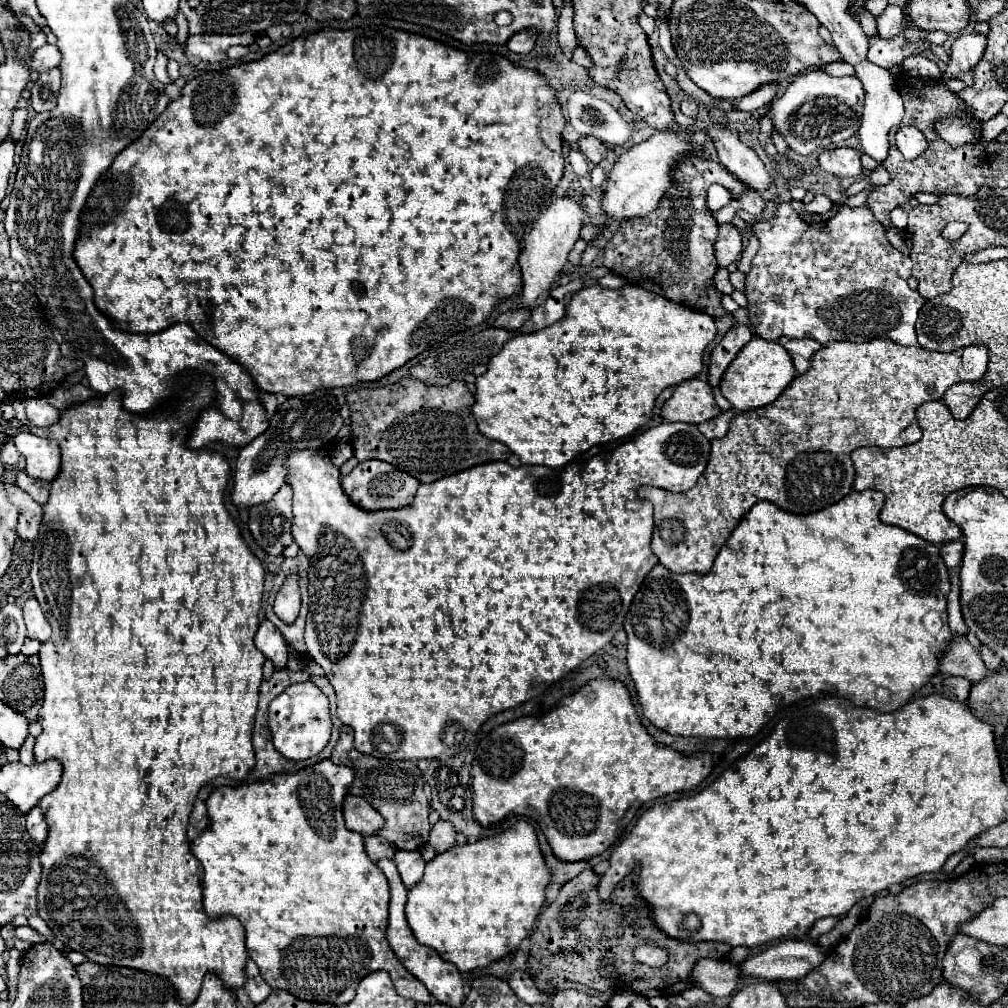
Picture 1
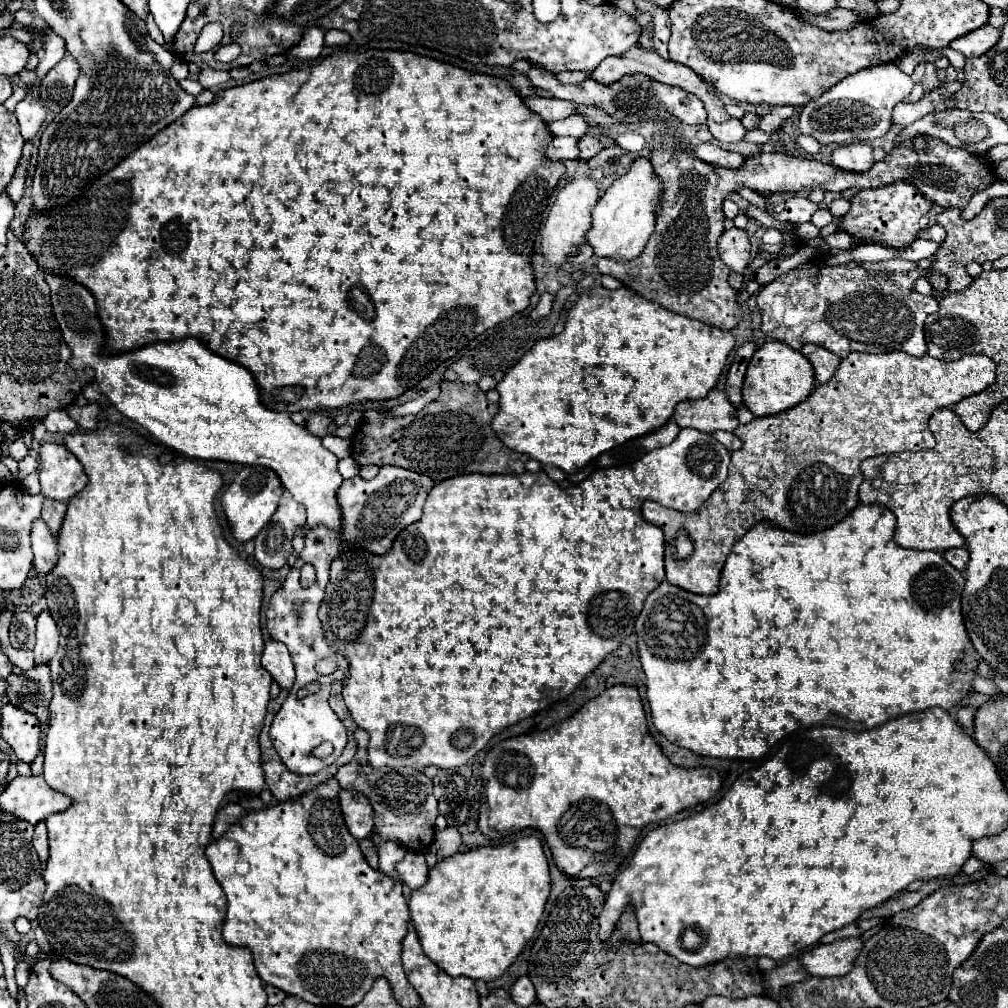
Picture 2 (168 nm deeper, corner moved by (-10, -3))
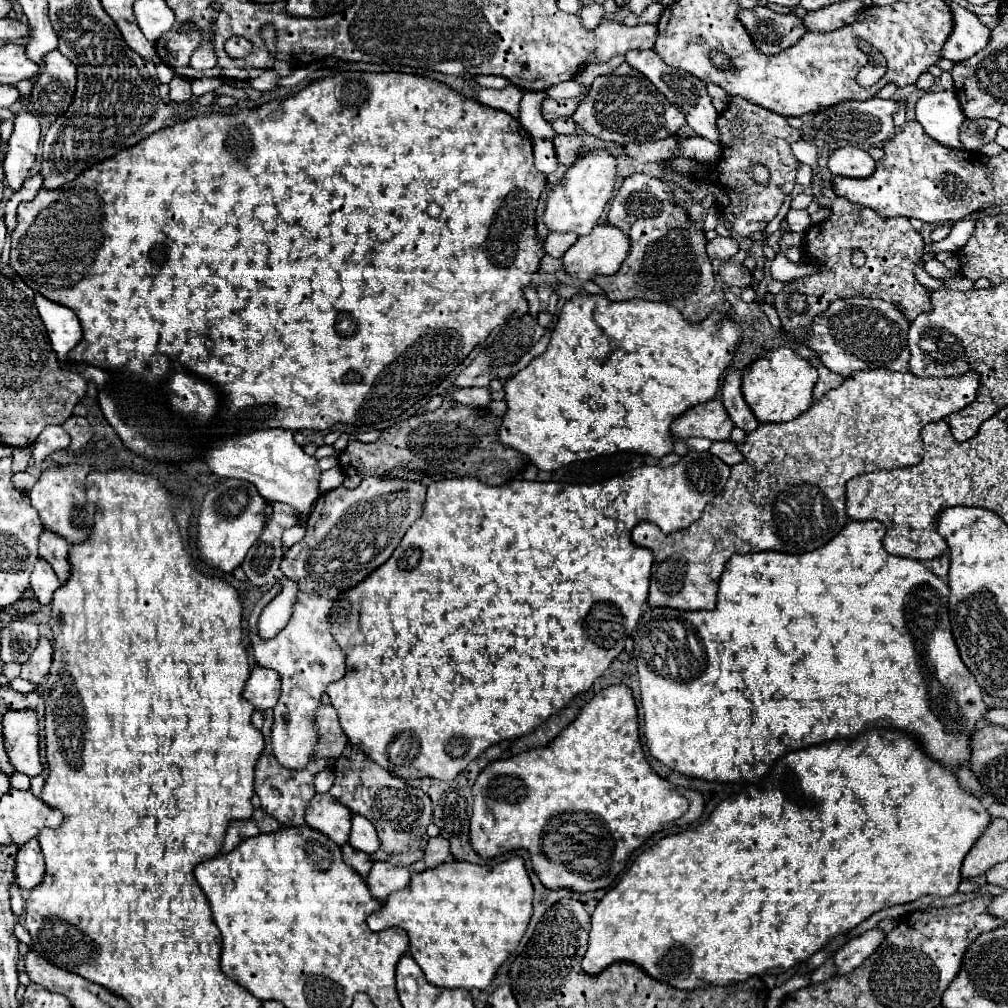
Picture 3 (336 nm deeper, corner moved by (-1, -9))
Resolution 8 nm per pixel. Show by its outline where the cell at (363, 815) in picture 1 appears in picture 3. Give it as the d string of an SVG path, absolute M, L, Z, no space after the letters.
M328 792L314 794L304 814L308 828L326 834L338 846L348 842L350 818L352 818L352 812L346 810L336 798L330 798Z

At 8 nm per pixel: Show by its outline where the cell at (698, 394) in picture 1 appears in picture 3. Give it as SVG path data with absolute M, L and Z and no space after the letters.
M710 400L706 404L696 404L688 412L684 412L672 424L674 438L688 438L688 436L702 436L712 442L716 440L730 440L730 432L734 422L730 420L726 408L718 400Z

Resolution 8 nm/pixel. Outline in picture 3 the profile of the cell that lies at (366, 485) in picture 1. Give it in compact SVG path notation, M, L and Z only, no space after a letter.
M364 478L354 490L340 486L324 492L310 512L306 536L290 546L280 562L284 576L298 584L290 622L272 640L260 640L256 632L258 616L262 608L280 594L280 584L274 584L252 608L248 618L248 638L256 664L276 670L282 682L272 726L274 756L282 766L304 768L310 762L318 740L312 718L314 710L320 706L320 696L326 692L326 686L346 674L346 656L328 624L334 600L338 600L342 592L360 584L392 556L410 524L422 516L424 496L426 486L422 484L384 478Z

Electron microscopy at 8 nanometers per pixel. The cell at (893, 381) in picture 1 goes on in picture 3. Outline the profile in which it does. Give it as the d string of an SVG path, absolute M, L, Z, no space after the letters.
M860 370L854 372L842 386L824 394L820 402L816 402L796 420L786 424L760 424L746 436L746 442L738 446L746 460L732 468L724 492L720 492L704 508L704 514L698 522L668 536L664 536L662 530L652 522L640 522L632 530L632 542L636 546L648 548L654 554L648 606L674 610L714 610L718 582L724 572L724 564L732 554L752 554L764 550L804 554L824 546L848 522L844 512L846 482L874 470L906 468L920 462L924 454L920 430L928 422L944 420L952 412L958 412L974 402L978 386L980 378L974 372L958 378L918 378L910 372Z

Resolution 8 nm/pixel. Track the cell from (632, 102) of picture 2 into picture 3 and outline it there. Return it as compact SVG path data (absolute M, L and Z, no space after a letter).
M622 62L614 72L598 76L594 80L590 94L580 102L572 120L586 134L592 134L606 142L616 142L620 146L644 144L646 140L656 142L674 136L678 128L686 124L684 114L674 108L650 80L646 80L628 62Z

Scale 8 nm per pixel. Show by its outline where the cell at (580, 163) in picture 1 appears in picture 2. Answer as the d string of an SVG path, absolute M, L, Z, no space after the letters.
M553 138L551 144L547 146L547 158L553 160L555 154L557 154L557 158L561 158L561 160L569 160L569 158L579 156L577 138Z

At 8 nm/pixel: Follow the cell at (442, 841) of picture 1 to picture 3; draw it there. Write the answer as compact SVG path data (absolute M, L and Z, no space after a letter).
M442 836L430 838L428 846L426 846L426 852L424 852L426 866L436 868L438 864L444 864L448 860L450 860L450 844Z

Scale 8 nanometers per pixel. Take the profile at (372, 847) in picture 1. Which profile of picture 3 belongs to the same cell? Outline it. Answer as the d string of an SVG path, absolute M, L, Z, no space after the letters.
M350 844L340 846L340 850L342 850L342 860L344 860L354 872L358 872L362 878L366 878L368 872L370 872L370 866L372 866L370 856L364 854L364 852L360 852L360 850L354 850Z

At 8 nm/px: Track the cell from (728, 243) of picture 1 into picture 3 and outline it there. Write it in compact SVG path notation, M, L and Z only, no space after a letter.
M716 236L706 244L706 252L710 258L720 258L720 260L730 260L738 252L738 242L730 236Z

